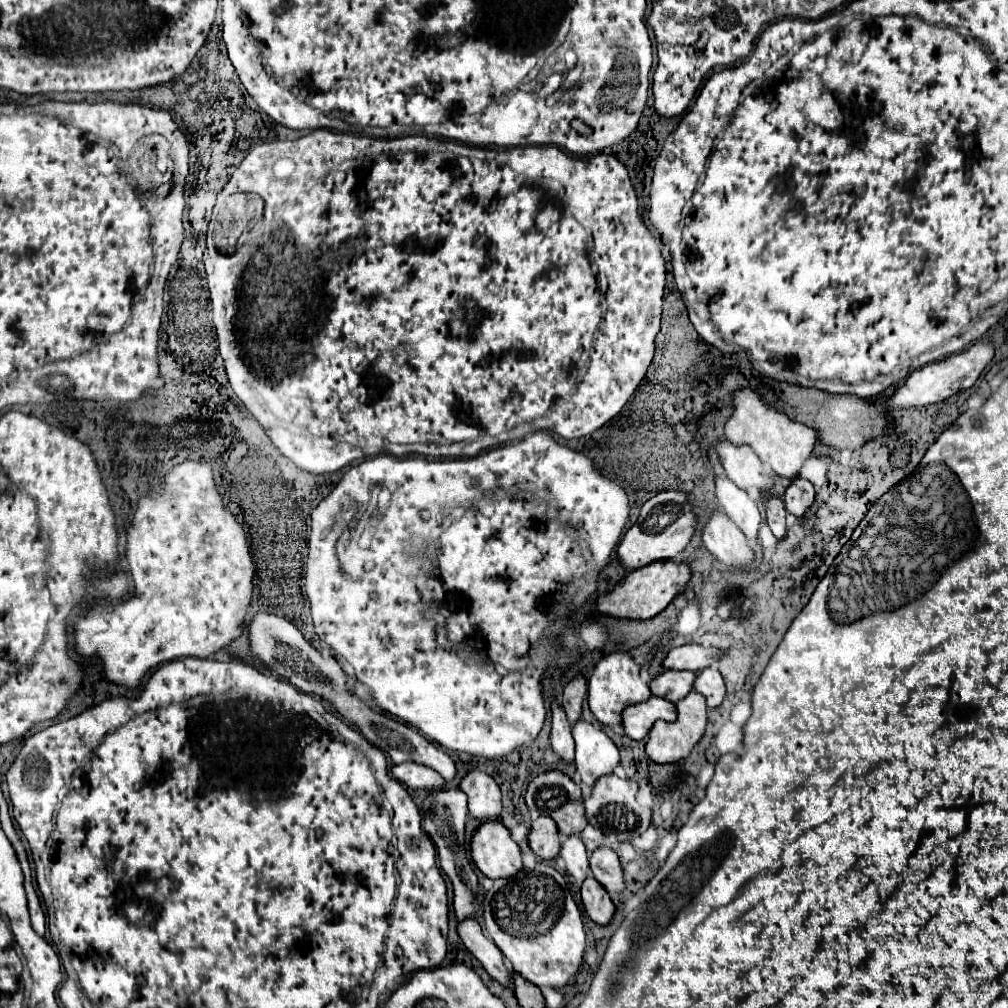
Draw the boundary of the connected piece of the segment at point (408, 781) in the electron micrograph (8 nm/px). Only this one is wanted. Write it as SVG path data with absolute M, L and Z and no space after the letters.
M413 761L393 765L391 773L397 781L401 781L403 785L413 787L413 789L431 789L431 787L443 787L445 785L445 779L437 771L433 771L425 765L413 763Z

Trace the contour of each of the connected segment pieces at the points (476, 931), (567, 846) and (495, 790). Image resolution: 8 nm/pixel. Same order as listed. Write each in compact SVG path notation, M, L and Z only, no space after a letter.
M467 917L463 921L457 921L457 933L463 941L463 945L473 953L473 957L485 967L485 971L501 981L503 985L511 985L511 973L503 963L503 953L497 949L497 945L493 945L491 939L487 939L481 931L481 923L477 923L477 919Z
M567 835L561 841L561 857L567 863L567 871L577 879L583 881L587 875L591 875L589 859L585 853L585 845L579 835Z
M469 771L459 785L469 797L469 813L479 821L487 821L501 813L501 791L495 779L483 771Z

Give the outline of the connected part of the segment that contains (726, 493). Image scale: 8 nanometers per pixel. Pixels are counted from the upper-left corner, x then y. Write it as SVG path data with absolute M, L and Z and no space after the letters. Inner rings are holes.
M715 477L715 495L717 503L723 507L727 517L747 535L747 539L755 539L761 523L761 511L759 505L747 495L745 489L739 489L733 485L729 477Z

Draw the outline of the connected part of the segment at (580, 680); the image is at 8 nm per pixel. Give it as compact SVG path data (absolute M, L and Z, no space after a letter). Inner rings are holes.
M577 675L573 681L569 681L563 689L563 697L561 697L561 705L571 721L571 725L575 721L579 721L581 717L581 703L587 695L587 679L583 675Z

